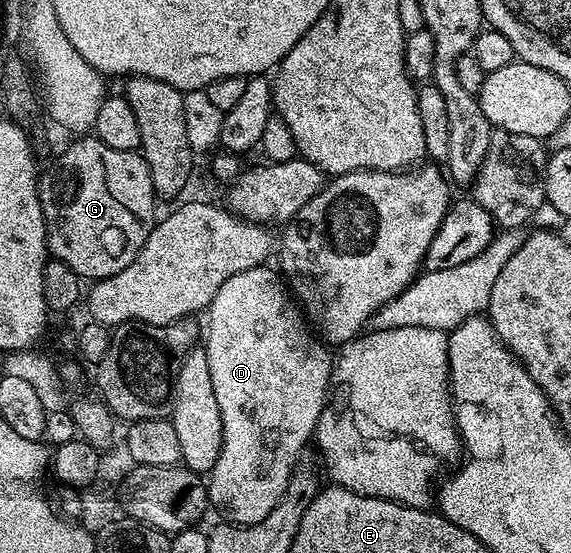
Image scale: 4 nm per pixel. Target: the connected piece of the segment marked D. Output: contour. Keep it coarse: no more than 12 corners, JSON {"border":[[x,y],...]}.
{"border":[[277,269],[218,286],[208,502],[262,522],[309,447],[333,353]]}

